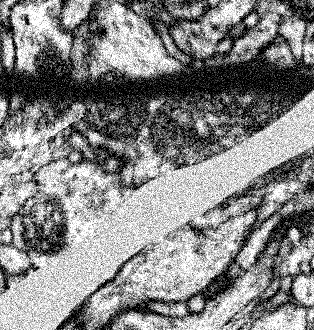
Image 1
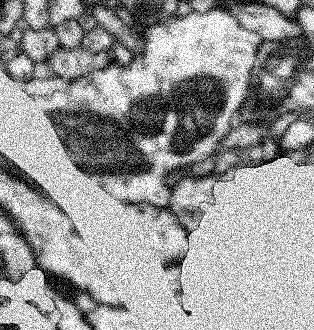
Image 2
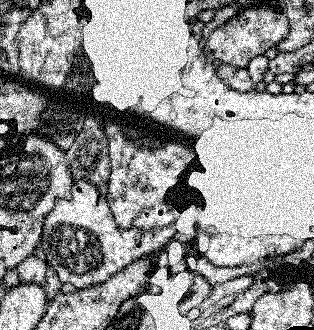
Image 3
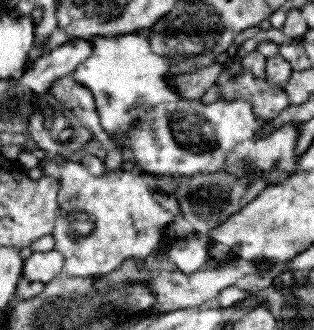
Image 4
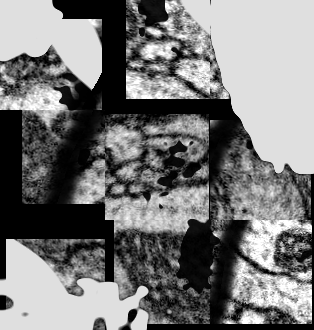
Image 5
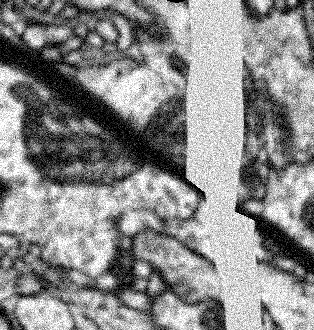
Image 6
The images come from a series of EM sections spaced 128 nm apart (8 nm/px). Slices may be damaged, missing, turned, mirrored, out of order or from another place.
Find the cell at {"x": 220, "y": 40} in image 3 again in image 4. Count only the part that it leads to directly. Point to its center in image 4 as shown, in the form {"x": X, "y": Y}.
{"x": 278, "y": 70}

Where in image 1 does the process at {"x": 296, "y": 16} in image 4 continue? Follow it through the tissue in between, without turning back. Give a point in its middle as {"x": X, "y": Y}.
{"x": 292, "y": 30}

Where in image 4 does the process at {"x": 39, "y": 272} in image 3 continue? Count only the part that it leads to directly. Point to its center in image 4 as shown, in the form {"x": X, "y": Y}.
{"x": 42, "y": 267}

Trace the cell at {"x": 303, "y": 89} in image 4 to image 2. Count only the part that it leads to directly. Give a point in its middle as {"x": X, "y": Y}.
{"x": 39, "y": 45}

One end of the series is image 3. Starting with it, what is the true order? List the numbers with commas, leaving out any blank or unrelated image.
3, 6, 5, 1, 2, 4

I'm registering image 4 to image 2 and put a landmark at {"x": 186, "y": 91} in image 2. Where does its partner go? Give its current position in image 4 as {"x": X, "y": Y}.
{"x": 149, "y": 110}

